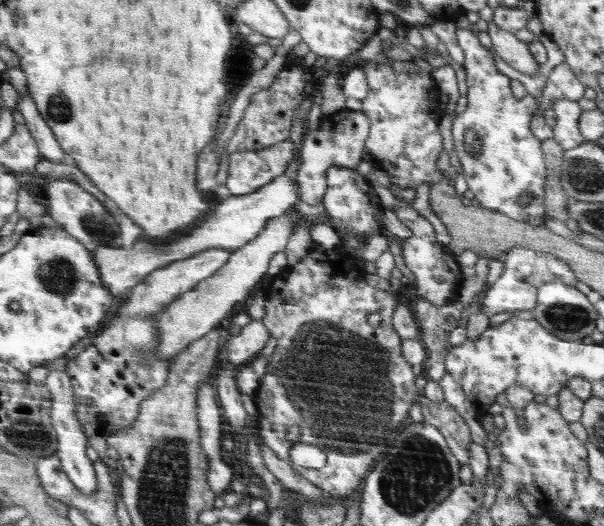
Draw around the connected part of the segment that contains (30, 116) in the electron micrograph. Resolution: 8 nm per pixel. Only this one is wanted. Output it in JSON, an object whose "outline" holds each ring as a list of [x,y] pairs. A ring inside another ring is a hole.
{"outline":[[[28,91],[24,92],[24,95],[18,93],[18,108],[20,114],[24,116],[30,134],[34,137],[40,156],[52,162],[62,162],[65,153],[58,146],[54,133],[44,121],[44,117],[40,115],[36,103]]]}

